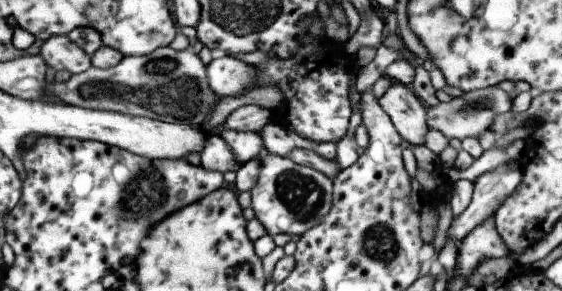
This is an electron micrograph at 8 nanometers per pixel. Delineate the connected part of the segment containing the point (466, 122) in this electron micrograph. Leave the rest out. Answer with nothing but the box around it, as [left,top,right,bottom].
[428,86,513,138]

